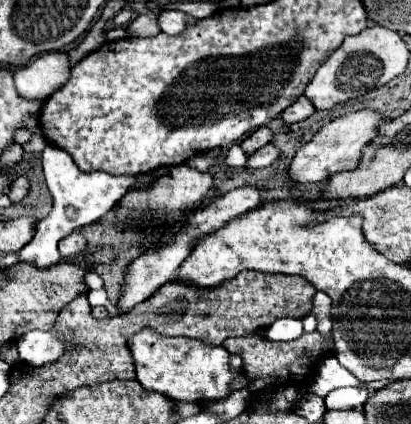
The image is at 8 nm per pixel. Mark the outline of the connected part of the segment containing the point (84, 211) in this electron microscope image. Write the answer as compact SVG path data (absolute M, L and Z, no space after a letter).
M53 145L45 147L45 151L41 155L41 161L43 161L45 181L47 181L49 193L53 197L53 207L51 207L51 213L37 223L35 237L25 245L25 249L19 251L19 261L31 263L37 269L49 269L49 267L57 265L59 261L63 261L63 257L57 251L57 243L63 237L67 237L75 229L81 229L89 223L99 221L129 191L131 185L147 179L151 175L151 173L147 173L147 175L135 175L135 177L129 177L129 175L115 177L115 175L103 173L103 171L81 173L77 169L77 165L73 163L71 155L67 155L67 151L57 149Z

